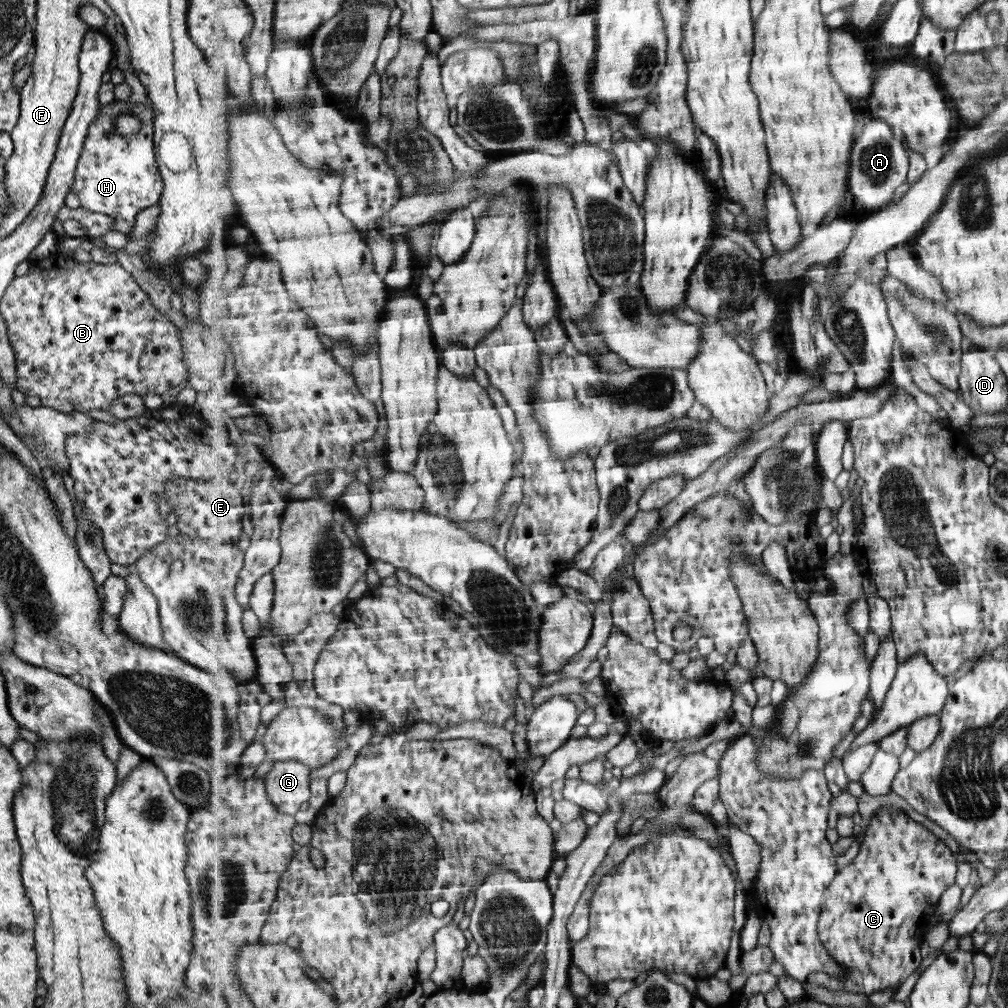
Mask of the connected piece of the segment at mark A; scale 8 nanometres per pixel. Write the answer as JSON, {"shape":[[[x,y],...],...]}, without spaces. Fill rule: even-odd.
{"shape":[[[869,115],[868,122],[860,126],[856,143],[852,148],[853,160],[851,160],[851,192],[855,200],[869,208],[882,208],[887,206],[895,198],[895,192],[899,186],[908,182],[910,171],[909,150],[903,146],[895,134],[892,126],[879,118]]]}

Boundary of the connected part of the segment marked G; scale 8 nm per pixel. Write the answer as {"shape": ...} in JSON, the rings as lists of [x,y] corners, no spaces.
{"shape":[[[295,760],[277,761],[265,776],[269,800],[279,812],[294,816],[311,798],[309,776],[314,770]]]}

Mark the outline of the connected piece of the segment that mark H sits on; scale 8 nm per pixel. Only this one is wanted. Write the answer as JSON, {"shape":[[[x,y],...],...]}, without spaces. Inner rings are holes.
{"shape":[[[116,104],[110,112],[97,114],[91,126],[87,129],[77,164],[75,165],[73,182],[70,192],[77,196],[81,208],[105,214],[113,220],[123,220],[127,224],[133,224],[135,214],[153,204],[158,204],[158,198],[162,191],[162,180],[159,176],[152,147],[152,110],[150,106],[137,106],[136,104]],[[134,114],[140,120],[140,129],[132,135],[124,137],[114,127],[117,115]]]}

